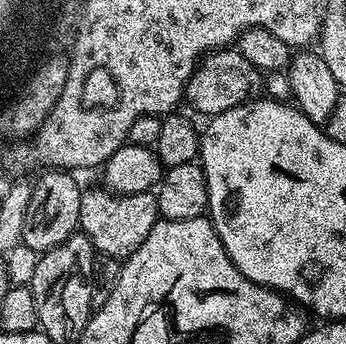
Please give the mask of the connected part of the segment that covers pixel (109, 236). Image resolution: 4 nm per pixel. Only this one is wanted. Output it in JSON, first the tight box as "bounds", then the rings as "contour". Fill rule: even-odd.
{"bounds":[79,186,161,258],"contour":[[[97,186],[80,193],[79,231],[90,238],[93,248],[102,255],[127,258],[146,242],[146,234],[161,219],[158,202],[152,192],[139,192],[129,196],[119,196],[103,186]]]}

